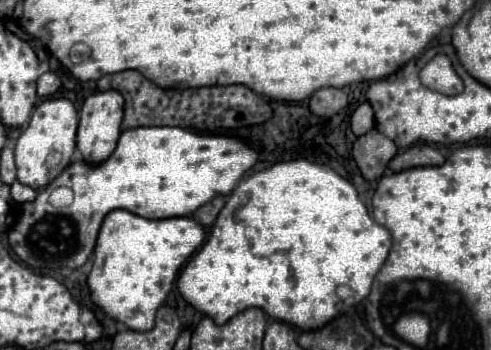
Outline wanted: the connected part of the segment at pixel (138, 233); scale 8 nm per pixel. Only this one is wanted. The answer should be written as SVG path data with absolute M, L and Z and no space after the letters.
M111 210L101 224L99 238L93 250L93 268L87 276L91 302L99 306L109 318L123 322L127 328L137 332L149 332L155 325L155 312L165 303L179 268L193 256L193 252L197 252L203 240L205 240L203 226L187 216L147 220L127 210Z

